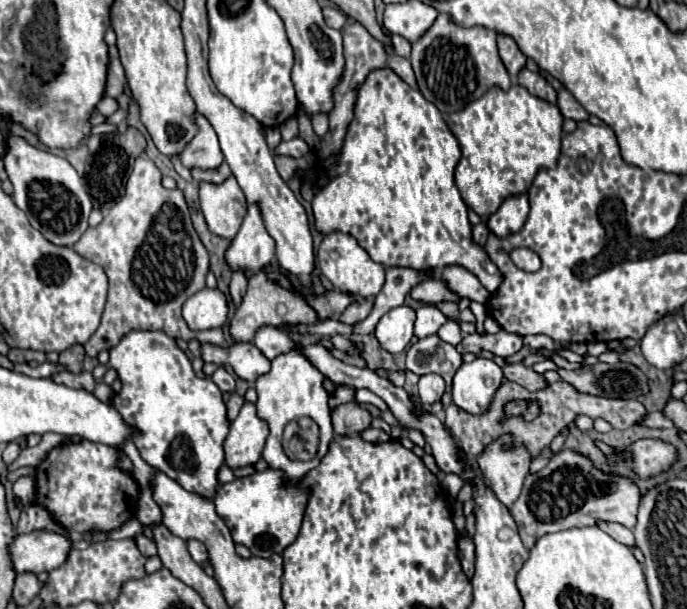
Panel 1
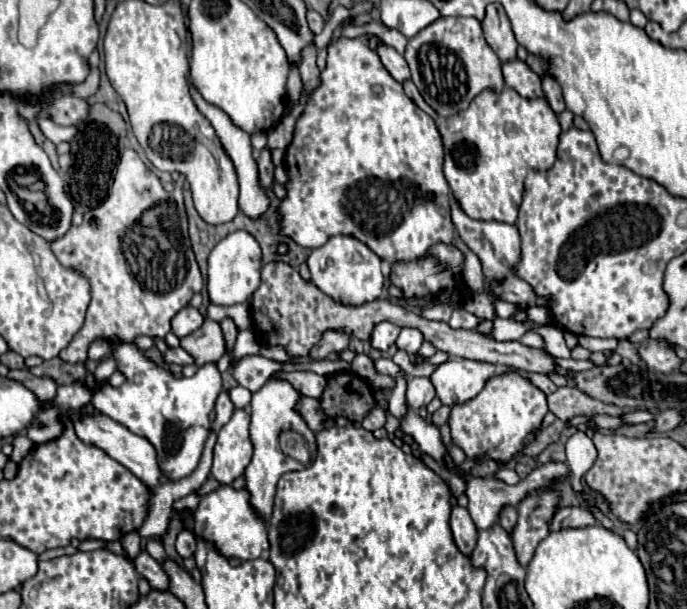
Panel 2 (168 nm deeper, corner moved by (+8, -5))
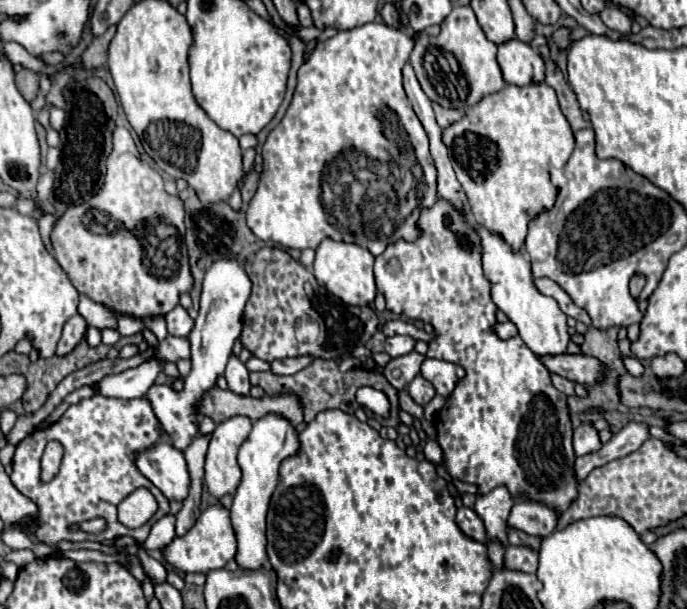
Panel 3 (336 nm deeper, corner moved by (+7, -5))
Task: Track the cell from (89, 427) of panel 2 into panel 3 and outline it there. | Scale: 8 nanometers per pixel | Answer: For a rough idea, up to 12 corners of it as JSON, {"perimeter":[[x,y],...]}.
{"perimeter":[[157,442],[137,468],[169,500],[187,498],[191,476],[183,452]]}

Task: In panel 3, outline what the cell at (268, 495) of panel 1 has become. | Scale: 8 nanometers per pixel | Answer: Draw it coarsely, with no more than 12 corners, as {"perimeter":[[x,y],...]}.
{"perimeter":[[201,512],[163,548],[181,572],[223,568],[237,552],[229,512]]}

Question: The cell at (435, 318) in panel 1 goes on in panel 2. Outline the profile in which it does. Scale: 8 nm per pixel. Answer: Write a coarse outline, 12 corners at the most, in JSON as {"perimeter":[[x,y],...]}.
{"perimeter":[[402,328],[396,346],[408,354],[422,346],[422,332]]}

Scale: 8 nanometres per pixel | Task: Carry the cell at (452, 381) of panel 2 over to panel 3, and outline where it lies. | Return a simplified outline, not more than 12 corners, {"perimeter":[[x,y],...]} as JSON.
{"perimeter":[[425,358],[421,376],[447,398],[463,368],[447,360]]}

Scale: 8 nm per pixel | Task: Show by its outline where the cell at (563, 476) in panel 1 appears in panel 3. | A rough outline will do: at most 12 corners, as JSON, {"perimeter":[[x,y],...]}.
{"perimeter":[[507,546],[503,562],[509,570],[535,574],[537,552]]}

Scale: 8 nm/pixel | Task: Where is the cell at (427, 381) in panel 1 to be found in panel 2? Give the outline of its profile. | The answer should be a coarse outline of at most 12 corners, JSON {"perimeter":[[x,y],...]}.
{"perimeter":[[428,378],[408,382],[406,402],[418,410],[436,396]]}

